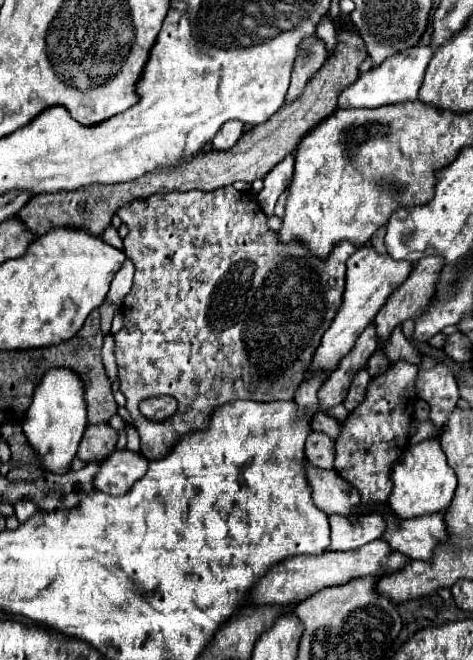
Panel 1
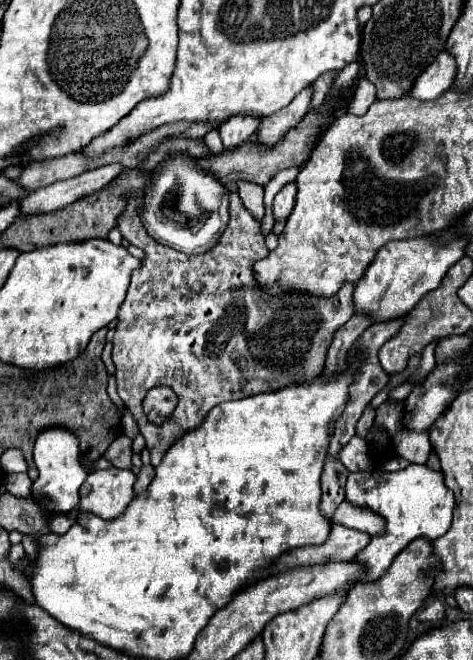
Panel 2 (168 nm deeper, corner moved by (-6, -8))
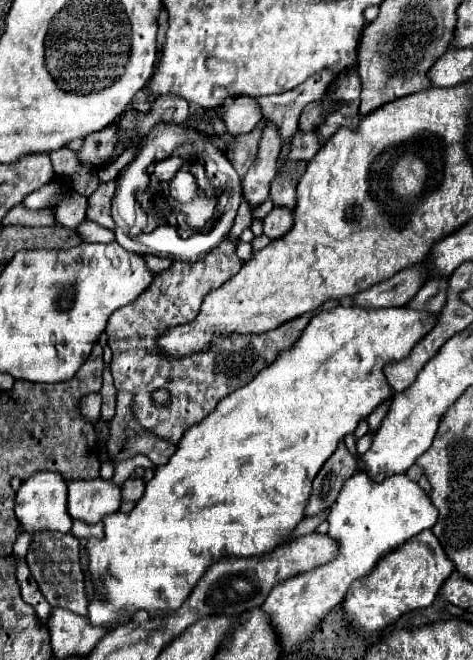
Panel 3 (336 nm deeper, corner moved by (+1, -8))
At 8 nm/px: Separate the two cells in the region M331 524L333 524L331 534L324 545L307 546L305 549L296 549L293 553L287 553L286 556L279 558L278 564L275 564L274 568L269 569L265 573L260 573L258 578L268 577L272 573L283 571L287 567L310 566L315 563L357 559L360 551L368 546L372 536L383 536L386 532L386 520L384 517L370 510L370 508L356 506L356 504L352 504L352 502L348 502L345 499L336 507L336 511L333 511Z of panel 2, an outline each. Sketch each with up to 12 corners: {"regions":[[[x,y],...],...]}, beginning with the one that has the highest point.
{"regions":[[[343,500],[331,524],[383,536],[386,520],[367,507]],[[333,524],[324,545],[296,549],[259,579],[287,567],[357,559],[372,538]]]}

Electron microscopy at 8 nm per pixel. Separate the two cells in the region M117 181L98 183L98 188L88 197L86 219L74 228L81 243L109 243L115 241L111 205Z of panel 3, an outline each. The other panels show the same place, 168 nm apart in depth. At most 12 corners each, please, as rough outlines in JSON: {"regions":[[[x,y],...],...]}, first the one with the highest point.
{"regions":[[[116,180],[98,183],[86,219],[114,229],[111,205]],[[85,219],[74,228],[81,243],[115,241],[114,229]]]}

